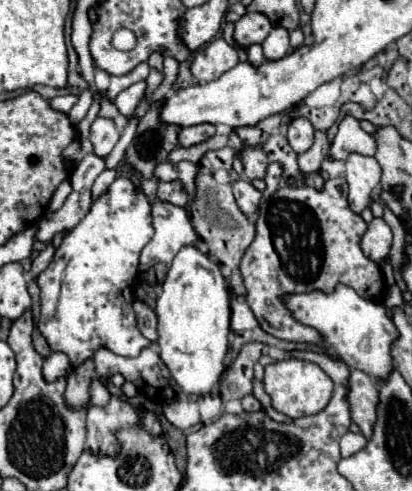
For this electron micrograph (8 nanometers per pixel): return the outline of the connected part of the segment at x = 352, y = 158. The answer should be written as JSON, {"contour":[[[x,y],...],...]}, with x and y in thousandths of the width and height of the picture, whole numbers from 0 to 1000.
{"contour":[[[847,314],[837,326],[842,342],[842,375],[847,375],[847,424],[857,432],[876,432],[900,411],[900,391],[925,367],[925,342],[905,318]]]}

